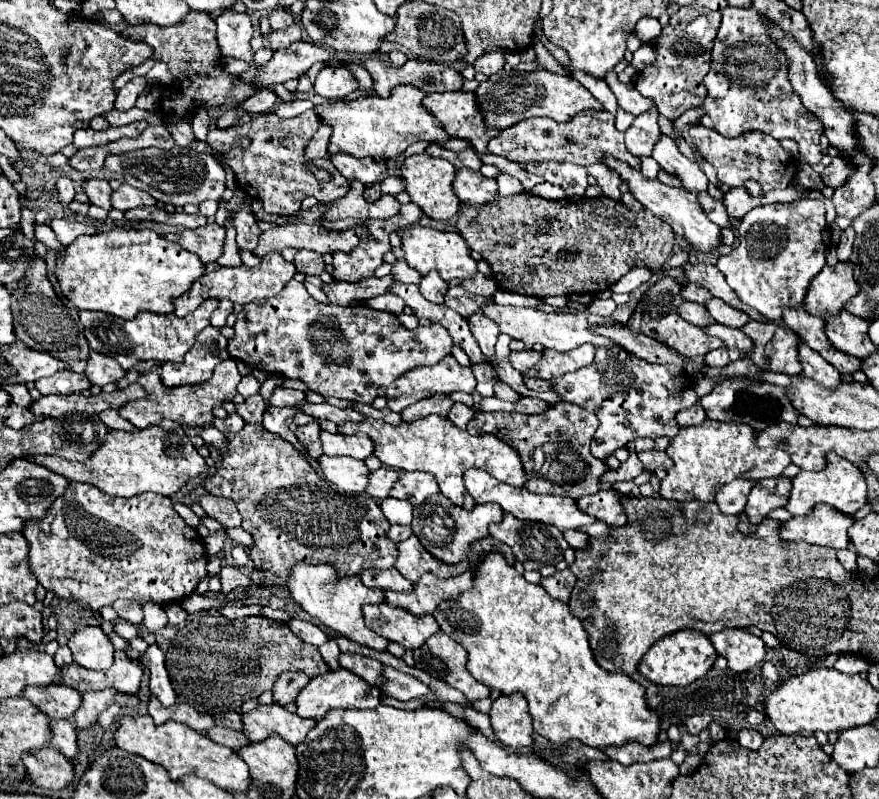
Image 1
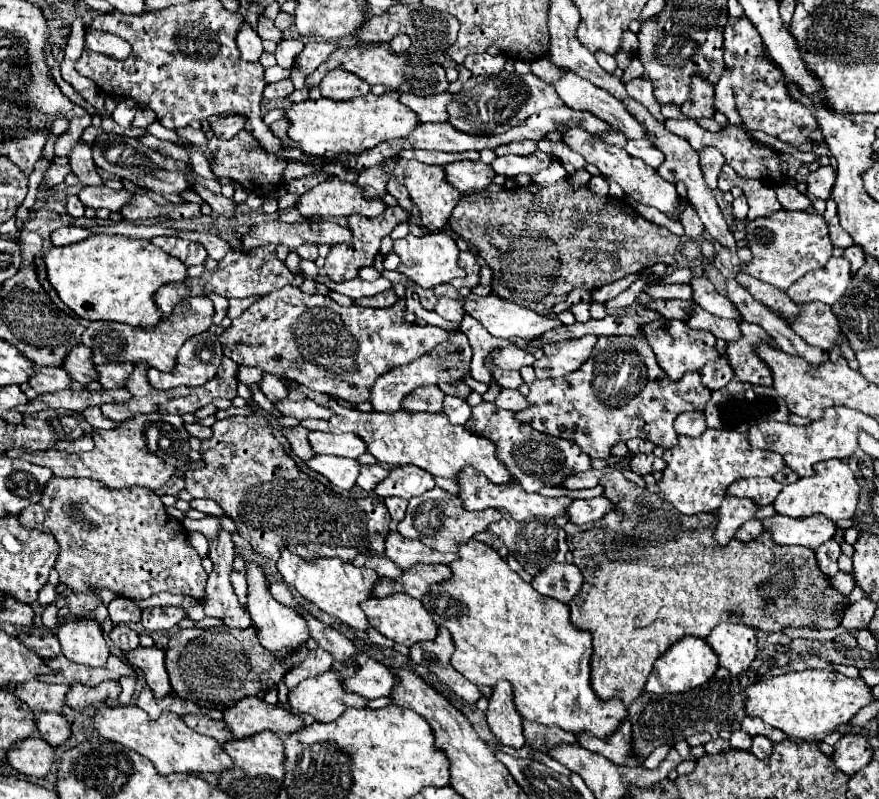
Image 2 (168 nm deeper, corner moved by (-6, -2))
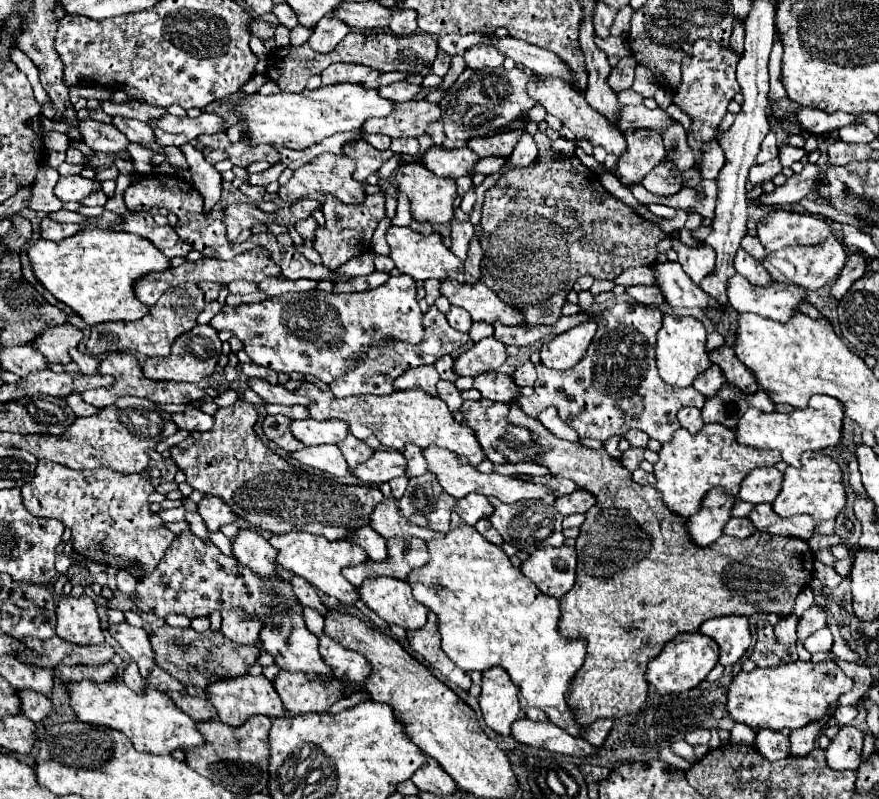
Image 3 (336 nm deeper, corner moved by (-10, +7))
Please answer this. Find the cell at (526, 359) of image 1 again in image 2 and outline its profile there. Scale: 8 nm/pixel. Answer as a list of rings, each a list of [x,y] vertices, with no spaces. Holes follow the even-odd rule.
[[[504,346],[498,348],[498,354],[488,354],[484,360],[484,366],[490,370],[490,366],[508,368],[508,370],[520,370],[522,366],[532,366],[536,358],[528,354],[526,350],[520,350],[516,346]]]

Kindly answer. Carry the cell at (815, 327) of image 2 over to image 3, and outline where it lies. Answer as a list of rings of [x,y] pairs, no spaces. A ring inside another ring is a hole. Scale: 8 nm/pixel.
[[[734,275],[728,285],[728,301],[738,313],[758,313],[778,323],[790,321],[790,317],[800,311],[800,305],[806,303],[806,289],[798,285],[770,285],[766,289],[758,289],[750,285],[744,277]]]

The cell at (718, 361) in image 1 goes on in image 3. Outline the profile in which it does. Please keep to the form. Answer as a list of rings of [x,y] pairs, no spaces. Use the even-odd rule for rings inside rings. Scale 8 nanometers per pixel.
[[[710,365],[706,371],[702,371],[696,381],[694,381],[694,387],[706,395],[706,397],[712,397],[722,385],[724,385],[724,377],[722,377],[722,369],[718,369],[718,365]]]

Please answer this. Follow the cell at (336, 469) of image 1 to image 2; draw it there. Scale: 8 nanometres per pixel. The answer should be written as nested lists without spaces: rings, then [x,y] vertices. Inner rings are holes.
[[[316,454],[306,462],[306,466],[326,476],[338,488],[352,488],[356,484],[358,470],[360,470],[360,464],[352,458],[338,458],[326,454]]]

